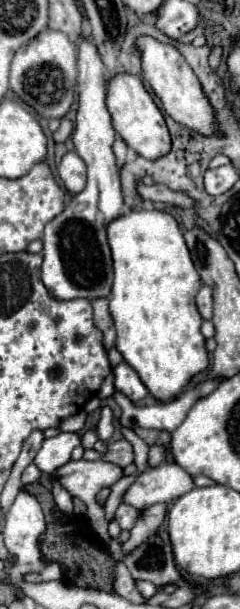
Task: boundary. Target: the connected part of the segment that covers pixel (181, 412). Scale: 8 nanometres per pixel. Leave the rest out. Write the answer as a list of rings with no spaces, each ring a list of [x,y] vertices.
[[[214,377],[214,379],[206,379],[194,387],[188,387],[182,395],[178,395],[176,399],[172,401],[166,401],[166,403],[156,403],[152,407],[136,407],[130,399],[126,399],[122,393],[114,393],[114,399],[116,403],[120,405],[122,409],[122,417],[120,417],[120,423],[128,429],[134,429],[134,427],[144,427],[144,429],[158,429],[158,431],[174,431],[184,419],[186,419],[186,413],[190,411],[190,407],[210,395],[218,385],[220,385],[222,377]]]

